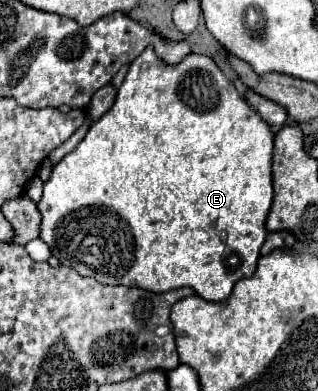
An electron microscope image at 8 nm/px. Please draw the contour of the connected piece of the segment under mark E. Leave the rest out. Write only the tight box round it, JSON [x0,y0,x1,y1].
[38,48,274,302]

